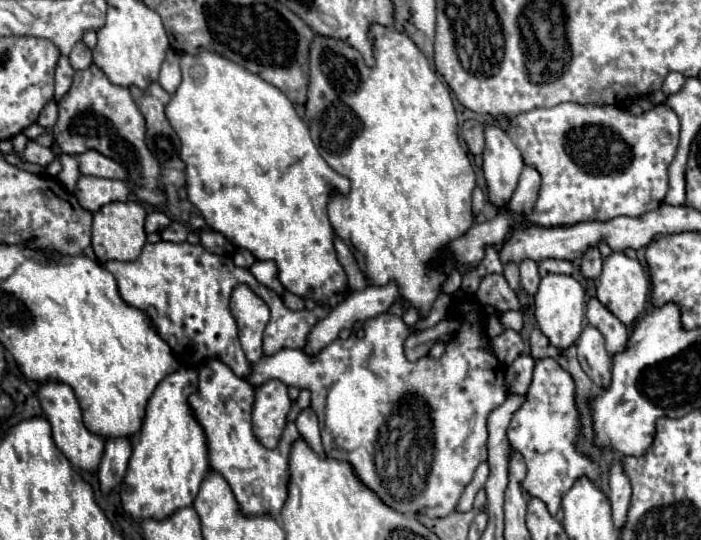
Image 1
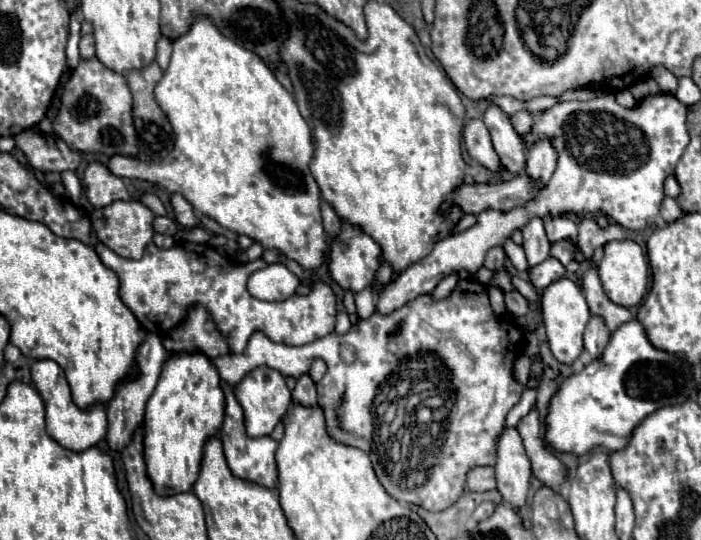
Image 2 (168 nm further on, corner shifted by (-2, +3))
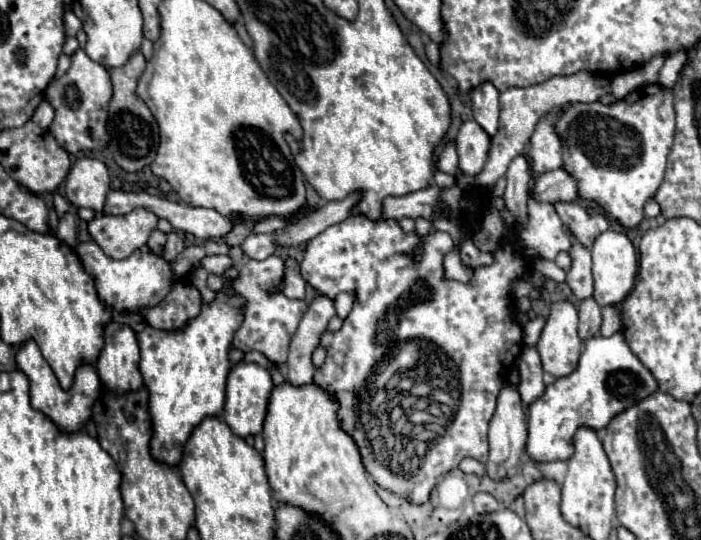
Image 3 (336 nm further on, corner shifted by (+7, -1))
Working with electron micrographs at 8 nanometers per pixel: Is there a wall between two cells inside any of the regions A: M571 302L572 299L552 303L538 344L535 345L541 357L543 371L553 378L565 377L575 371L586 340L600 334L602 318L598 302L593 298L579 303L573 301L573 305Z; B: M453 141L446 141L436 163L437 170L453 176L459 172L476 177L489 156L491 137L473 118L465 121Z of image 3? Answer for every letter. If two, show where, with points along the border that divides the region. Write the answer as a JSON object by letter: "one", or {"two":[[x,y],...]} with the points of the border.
{"A":{"two":[[576,303],[578,314],[576,332],[584,342]]},"B":{"two":[[455,140],[458,169],[460,171]]}}

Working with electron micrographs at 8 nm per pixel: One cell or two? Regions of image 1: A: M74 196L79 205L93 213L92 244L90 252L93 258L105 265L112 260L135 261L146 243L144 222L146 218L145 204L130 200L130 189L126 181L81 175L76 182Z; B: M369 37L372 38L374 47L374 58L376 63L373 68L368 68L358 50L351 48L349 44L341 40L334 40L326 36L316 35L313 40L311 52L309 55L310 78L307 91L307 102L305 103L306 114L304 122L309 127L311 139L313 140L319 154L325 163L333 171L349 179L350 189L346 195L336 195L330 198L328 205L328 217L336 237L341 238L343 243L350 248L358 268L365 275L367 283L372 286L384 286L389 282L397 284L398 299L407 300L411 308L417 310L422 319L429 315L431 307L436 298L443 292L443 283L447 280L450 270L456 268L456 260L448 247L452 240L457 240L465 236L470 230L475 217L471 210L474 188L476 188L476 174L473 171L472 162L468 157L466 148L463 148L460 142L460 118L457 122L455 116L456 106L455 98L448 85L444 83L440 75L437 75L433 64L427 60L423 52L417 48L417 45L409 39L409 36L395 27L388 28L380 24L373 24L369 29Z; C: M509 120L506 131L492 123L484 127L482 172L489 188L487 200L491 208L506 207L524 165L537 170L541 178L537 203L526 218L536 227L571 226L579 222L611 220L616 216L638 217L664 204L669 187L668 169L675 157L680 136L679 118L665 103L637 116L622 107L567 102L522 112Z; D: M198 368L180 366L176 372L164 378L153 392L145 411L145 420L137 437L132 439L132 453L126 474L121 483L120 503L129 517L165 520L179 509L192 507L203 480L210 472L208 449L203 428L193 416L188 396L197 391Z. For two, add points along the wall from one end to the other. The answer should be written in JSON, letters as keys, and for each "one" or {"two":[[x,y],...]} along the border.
{"A":{"two":[[129,200],[109,202],[93,213]]},"B":"one","C":{"two":[[506,131],[506,135],[520,153],[524,164]]},"D":"one"}

